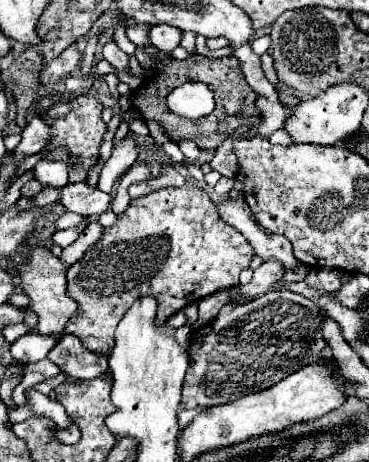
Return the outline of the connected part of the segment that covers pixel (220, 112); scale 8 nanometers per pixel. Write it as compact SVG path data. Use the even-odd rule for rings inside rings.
M136 49L136 57L142 63L142 67L146 67L146 71L150 73L150 77L144 79L144 83L132 91L132 107L140 109L140 117L148 123L150 119L158 121L164 129L170 141L180 143L180 141L194 141L200 149L204 151L212 151L216 149L234 129L238 127L248 127L252 123L260 121L260 111L256 109L254 101L256 101L256 93L252 91L252 87L246 83L244 73L240 69L240 63L234 57L220 57L220 59L210 59L204 57L200 53L190 55L184 61L178 61L174 57L166 57L166 59L152 59L148 57L148 53L144 53L144 49ZM186 81L202 81L206 83L216 97L216 107L210 115L198 119L198 121L182 121L176 115L170 115L170 111L164 105L166 93L174 87L178 87L180 83Z

